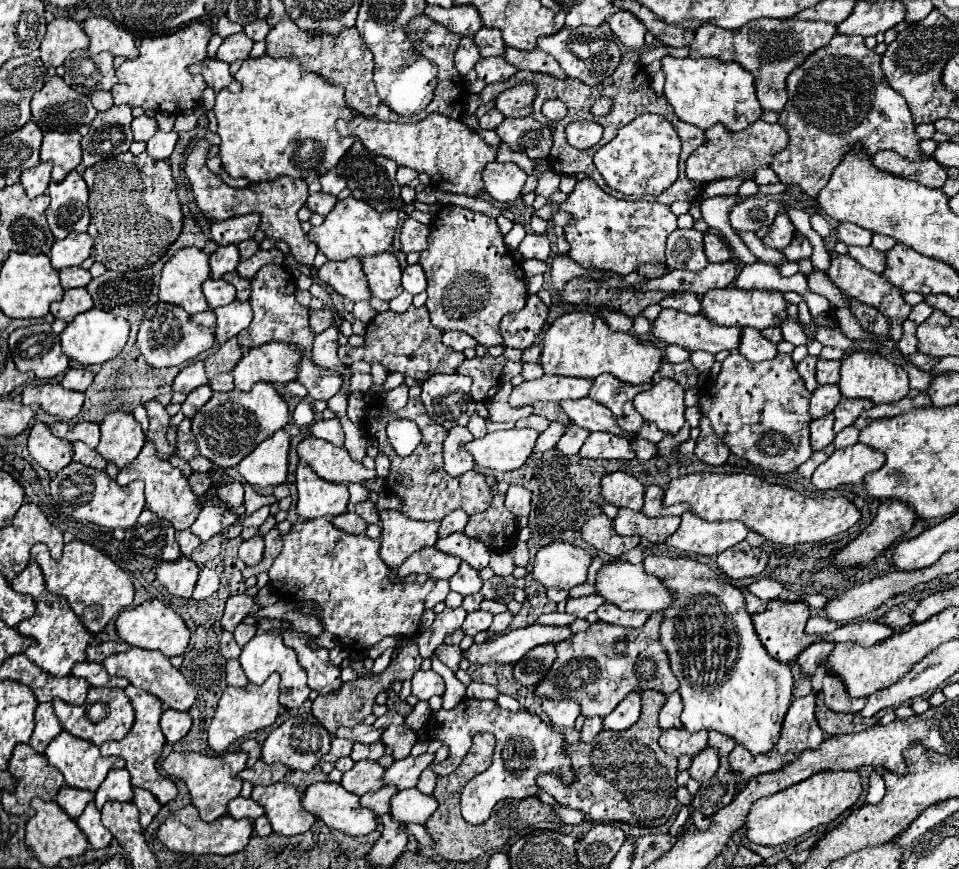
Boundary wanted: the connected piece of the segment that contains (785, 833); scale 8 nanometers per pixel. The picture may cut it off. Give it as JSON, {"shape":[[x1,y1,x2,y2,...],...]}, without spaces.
{"shape":[[857,770,813,774,811,778,799,782,799,786,791,786,769,798,753,802,745,818,745,838,761,846,777,846,801,838,811,828,837,820,845,810,849,810,857,802,861,790,863,786]]}

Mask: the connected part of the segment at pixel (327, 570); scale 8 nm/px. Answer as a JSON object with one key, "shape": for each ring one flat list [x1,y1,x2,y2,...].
{"shape":[[331,518,299,522,283,536,283,550,269,568,269,584,279,594,315,602,323,628,351,650,371,648,385,636,411,638,419,632,423,598,431,592,435,580,391,584,379,548,379,540,341,532,331,524]]}

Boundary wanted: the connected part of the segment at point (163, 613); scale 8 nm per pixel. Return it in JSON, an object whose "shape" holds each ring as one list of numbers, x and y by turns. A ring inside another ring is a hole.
{"shape":[[149,600,137,608,123,610,115,622,115,628,117,628,117,634,121,636,121,640,127,642,129,646,159,650,167,658,181,656,189,644,189,628,181,620,181,616,177,616,169,606,161,604,159,600]]}

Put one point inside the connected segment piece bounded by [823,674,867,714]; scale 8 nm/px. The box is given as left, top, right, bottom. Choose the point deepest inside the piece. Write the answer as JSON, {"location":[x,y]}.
{"location":[836,698]}

